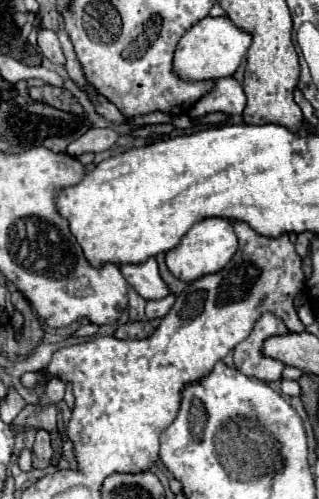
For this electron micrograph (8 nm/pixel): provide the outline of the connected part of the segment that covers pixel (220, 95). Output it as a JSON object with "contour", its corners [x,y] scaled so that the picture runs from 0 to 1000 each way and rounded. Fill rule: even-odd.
{"contour":[[[734,154],[683,158],[665,178],[627,194],[608,214],[589,222],[596,234],[639,234],[671,222],[702,222],[715,230],[759,226],[771,210],[771,190],[759,182],[759,170]]]}

